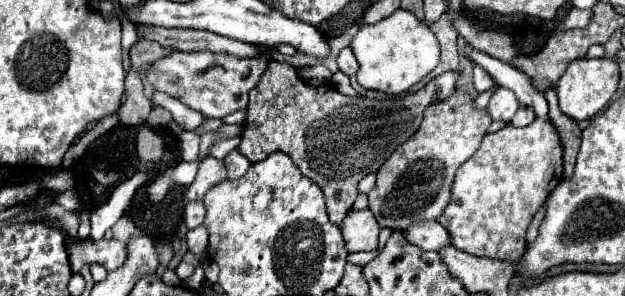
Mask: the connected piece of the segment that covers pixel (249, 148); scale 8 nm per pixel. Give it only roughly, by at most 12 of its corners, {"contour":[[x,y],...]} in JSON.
{"contour":[[271,60],[239,152],[277,150],[323,190],[337,226],[361,178],[457,88],[343,96]]}

